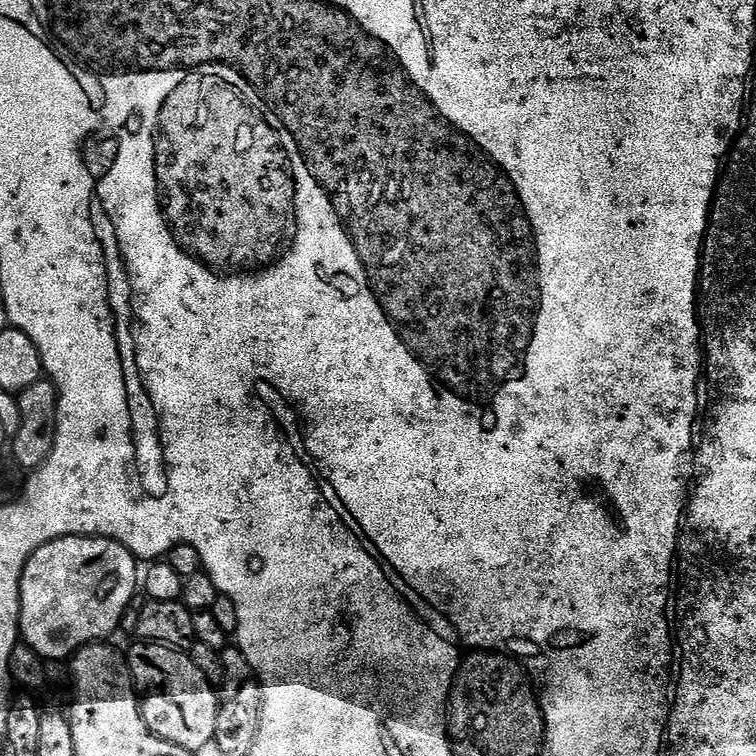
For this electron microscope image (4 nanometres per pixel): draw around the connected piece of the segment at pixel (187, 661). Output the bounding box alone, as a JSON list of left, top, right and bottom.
[126,642,220,754]

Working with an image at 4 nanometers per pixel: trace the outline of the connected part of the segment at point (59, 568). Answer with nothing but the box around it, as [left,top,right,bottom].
[19,534,138,662]

